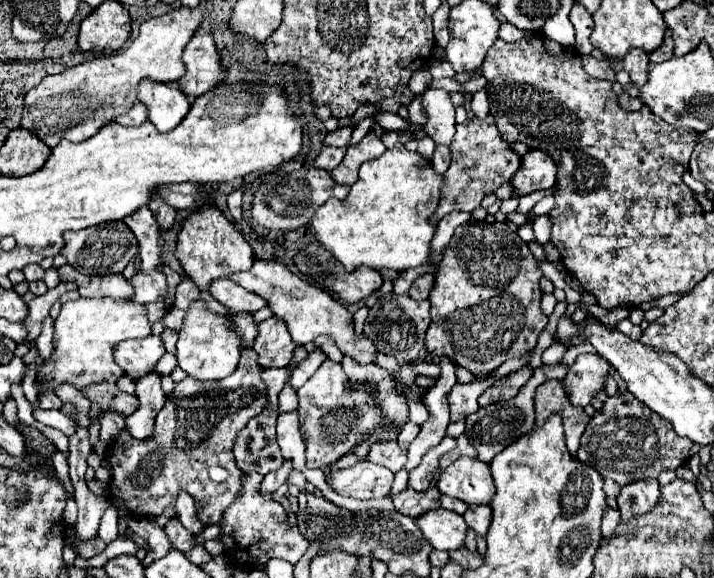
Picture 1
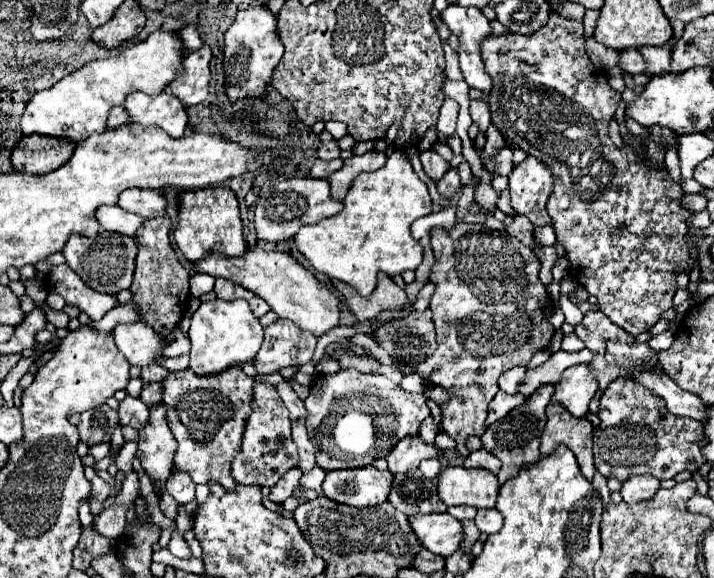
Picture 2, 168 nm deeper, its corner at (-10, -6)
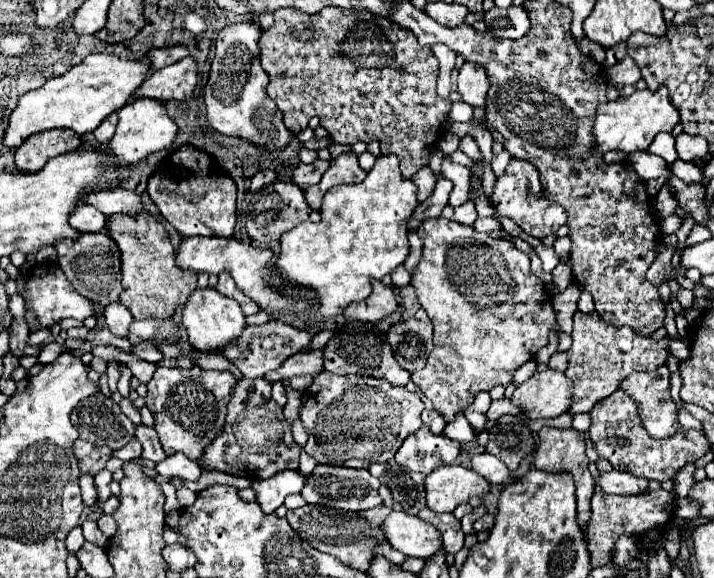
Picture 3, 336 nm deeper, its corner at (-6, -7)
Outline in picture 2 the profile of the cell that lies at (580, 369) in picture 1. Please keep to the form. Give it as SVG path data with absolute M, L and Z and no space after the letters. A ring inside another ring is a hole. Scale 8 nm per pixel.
M576 365L562 373L560 383L552 395L552 401L564 405L574 417L584 417L588 413L590 399L596 395L598 385L592 377L590 365Z

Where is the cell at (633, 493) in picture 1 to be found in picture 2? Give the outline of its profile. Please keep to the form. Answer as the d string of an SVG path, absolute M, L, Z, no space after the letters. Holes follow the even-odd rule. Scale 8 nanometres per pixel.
M636 475L636 477L630 477L626 483L622 483L620 495L628 505L632 505L640 501L650 501L658 489L660 489L660 481L656 477Z

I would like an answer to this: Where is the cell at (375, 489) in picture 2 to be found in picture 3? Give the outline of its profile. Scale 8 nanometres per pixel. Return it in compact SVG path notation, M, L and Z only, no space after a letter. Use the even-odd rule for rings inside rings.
M316 464L314 472L306 478L306 484L300 494L308 504L338 508L338 510L346 510L346 512L358 512L358 510L370 510L370 508L376 508L382 504L382 498L378 496L378 486L380 486L380 480L374 478L364 468L354 470L354 468L344 468L344 466Z

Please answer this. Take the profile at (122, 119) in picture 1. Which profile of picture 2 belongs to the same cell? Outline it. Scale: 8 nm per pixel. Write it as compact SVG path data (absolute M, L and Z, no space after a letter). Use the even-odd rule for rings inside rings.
M114 107L108 117L108 127L120 127L122 123L130 123L130 121L132 119L128 117L128 111L124 107Z

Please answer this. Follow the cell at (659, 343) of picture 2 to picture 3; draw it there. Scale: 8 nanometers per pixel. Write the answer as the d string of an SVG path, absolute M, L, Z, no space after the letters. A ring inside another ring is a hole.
M680 338L680 340L672 340L670 342L670 354L674 354L678 360L688 360L690 358L690 350L688 344Z

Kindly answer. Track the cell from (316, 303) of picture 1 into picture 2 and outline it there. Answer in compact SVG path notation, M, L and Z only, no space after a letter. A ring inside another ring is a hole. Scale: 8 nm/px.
M248 249L244 257L224 257L222 253L208 253L204 259L194 263L194 269L242 285L244 289L264 299L278 317L290 319L296 327L300 327L302 331L310 331L316 337L338 327L340 323L340 299L332 291L328 291L328 287L322 285L308 269L296 263L288 253L262 249Z

